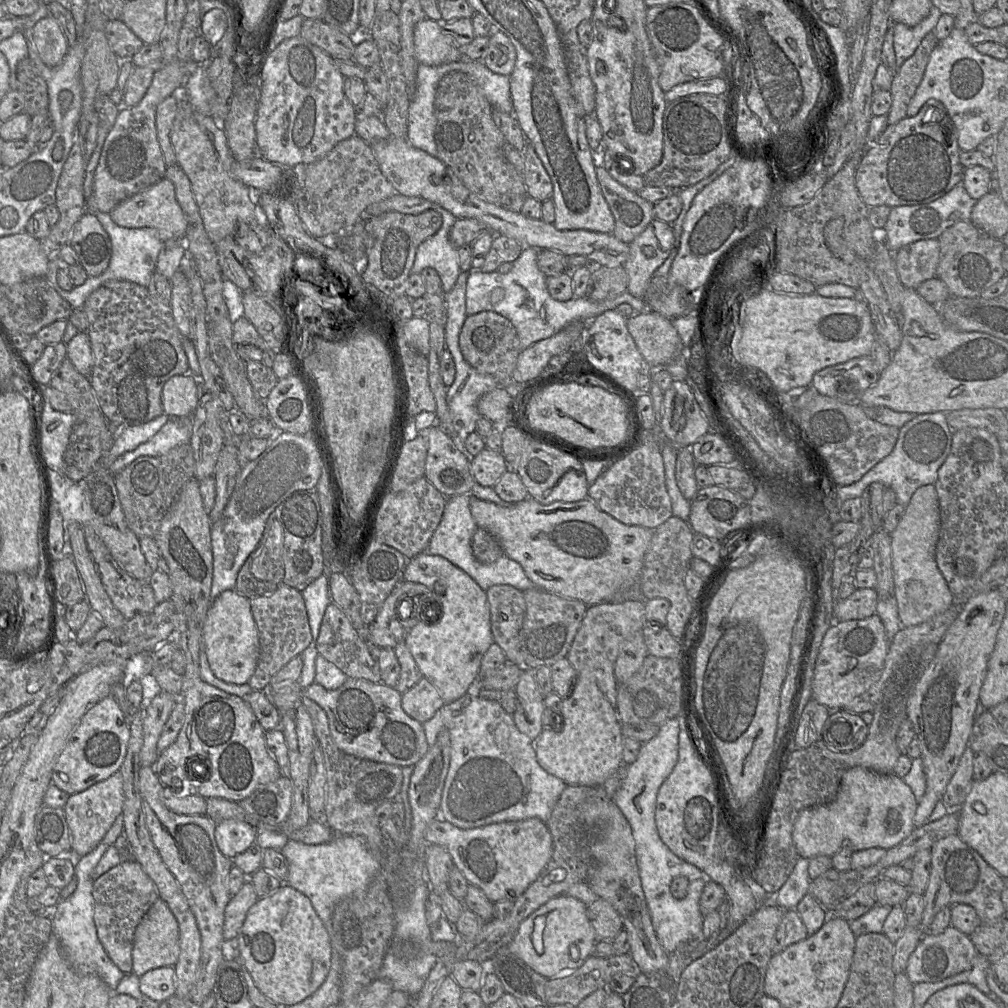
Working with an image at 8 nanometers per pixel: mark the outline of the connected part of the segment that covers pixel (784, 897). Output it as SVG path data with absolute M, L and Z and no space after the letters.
M800 857L786 882L775 894L767 894L761 905L779 906L784 910L795 909L808 893L811 883L808 874L809 859Z

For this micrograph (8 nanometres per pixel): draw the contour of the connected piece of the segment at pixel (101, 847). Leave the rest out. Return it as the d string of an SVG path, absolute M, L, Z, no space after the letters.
M119 815L103 840L88 854L82 856L75 866L75 876L78 884L76 890L65 900L59 900L57 912L53 919L53 934L59 940L60 946L71 965L82 974L99 976L115 992L121 979L126 975L110 959L103 948L97 934L94 920L94 898L92 872L109 846L123 834L123 816Z

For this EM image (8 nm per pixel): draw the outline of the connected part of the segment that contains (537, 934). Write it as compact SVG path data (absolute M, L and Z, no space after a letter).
M566 894L551 899L521 923L509 944L510 951L549 980L569 974L562 971L578 970L592 956L597 943L587 909L582 901Z

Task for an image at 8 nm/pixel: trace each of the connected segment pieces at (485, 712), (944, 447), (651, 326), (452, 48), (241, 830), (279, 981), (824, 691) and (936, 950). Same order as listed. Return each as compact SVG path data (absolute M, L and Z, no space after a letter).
M470 691L461 698L444 704L422 725L429 747L435 744L441 729L447 728L450 733L450 764L442 791L439 817L462 829L529 818L539 818L547 823L567 784L540 766L534 742L519 731L513 716L500 703L481 698Z
M884 406L864 407L864 413L870 419L899 428L899 434L892 452L872 467L857 482L847 486L828 487L829 504L842 503L852 498L860 498L865 488L879 482L890 488L896 496L896 504L907 506L913 493L921 486L934 485L937 471L949 454L952 433L946 422L946 413L932 412L915 415L908 412L896 412Z
M655 311L641 313L628 318L627 327L646 366L655 367L668 365L668 363L673 362L677 356L685 356L685 346L669 318Z
M429 18L415 25L414 48L419 64L438 66L464 58L462 48L455 45L450 35L443 33L439 22Z
M234 819L217 822L214 832L218 849L230 859L251 847L257 835L258 832L250 823Z
M288 884L257 900L233 944L256 987L279 1006L294 1005L311 996L331 967L331 937L323 921L311 900Z
M876 614L862 620L843 621L831 626L824 636L816 658L812 698L830 710L841 710L855 698L861 697L881 676L889 644L883 623Z
M950 925L943 933L938 935L925 933L909 957L905 973L913 984L939 982L970 969L978 954L974 944L969 939L969 935Z

